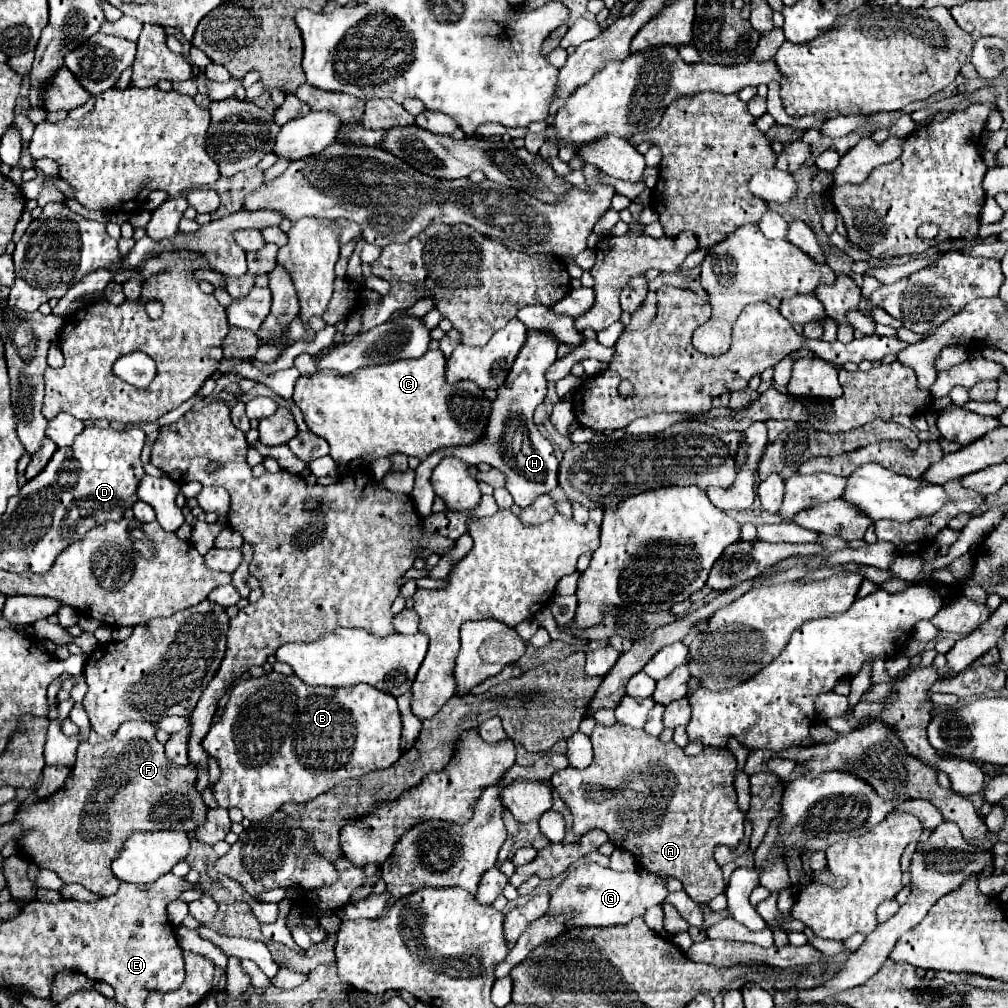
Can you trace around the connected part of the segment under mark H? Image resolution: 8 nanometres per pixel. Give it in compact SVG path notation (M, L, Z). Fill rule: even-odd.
M527 330L527 340L513 362L513 368L501 388L497 388L497 398L491 402L491 416L487 420L485 436L477 440L477 444L469 446L457 446L457 448L443 448L433 454L429 454L419 466L417 466L417 478L415 478L415 488L411 492L415 510L427 518L433 514L433 500L435 492L431 488L431 472L433 468L441 462L445 456L457 456L465 460L471 466L477 466L481 462L491 464L493 468L501 470L507 476L507 490L511 492L513 500L517 506L527 508L537 496L549 494L557 486L557 468L559 462L555 458L551 442L541 436L533 422L533 412L535 408L543 402L547 394L547 378L545 372L547 368L557 360L557 338L549 334L547 330Z

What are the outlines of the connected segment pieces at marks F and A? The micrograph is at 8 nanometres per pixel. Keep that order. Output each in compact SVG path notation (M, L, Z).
M125 722L109 742L81 742L77 762L65 786L45 800L15 812L15 822L21 822L23 834L17 838L19 854L39 868L53 870L65 884L77 882L97 896L111 896L119 888L119 880L111 872L111 860L135 830L183 830L195 832L205 822L207 804L197 790L197 770L187 764L173 768L165 756L163 744L155 740L155 726L149 722Z
M617 722L613 726L597 724L591 734L591 742L595 756L587 768L565 768L553 774L553 788L559 792L573 816L575 836L583 836L593 828L605 830L609 834L609 842L621 850L629 850L645 870L681 880L683 890L697 904L707 904L711 898L723 894L725 882L721 868L713 858L713 850L721 844L737 848L743 840L745 820L745 814L737 808L737 794L733 788L737 772L733 754L705 748L697 756L687 756L683 748L673 742L663 744L659 738L649 736L643 728L629 728Z

